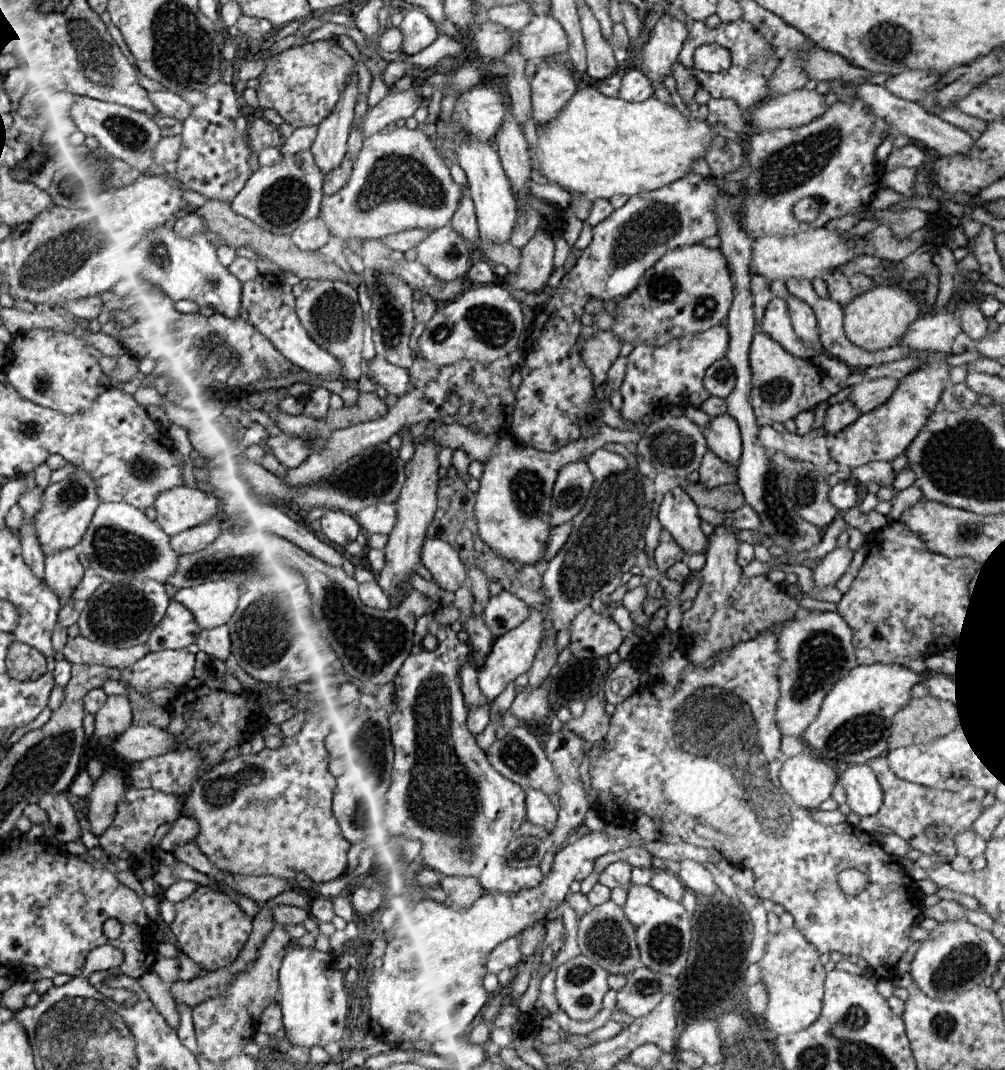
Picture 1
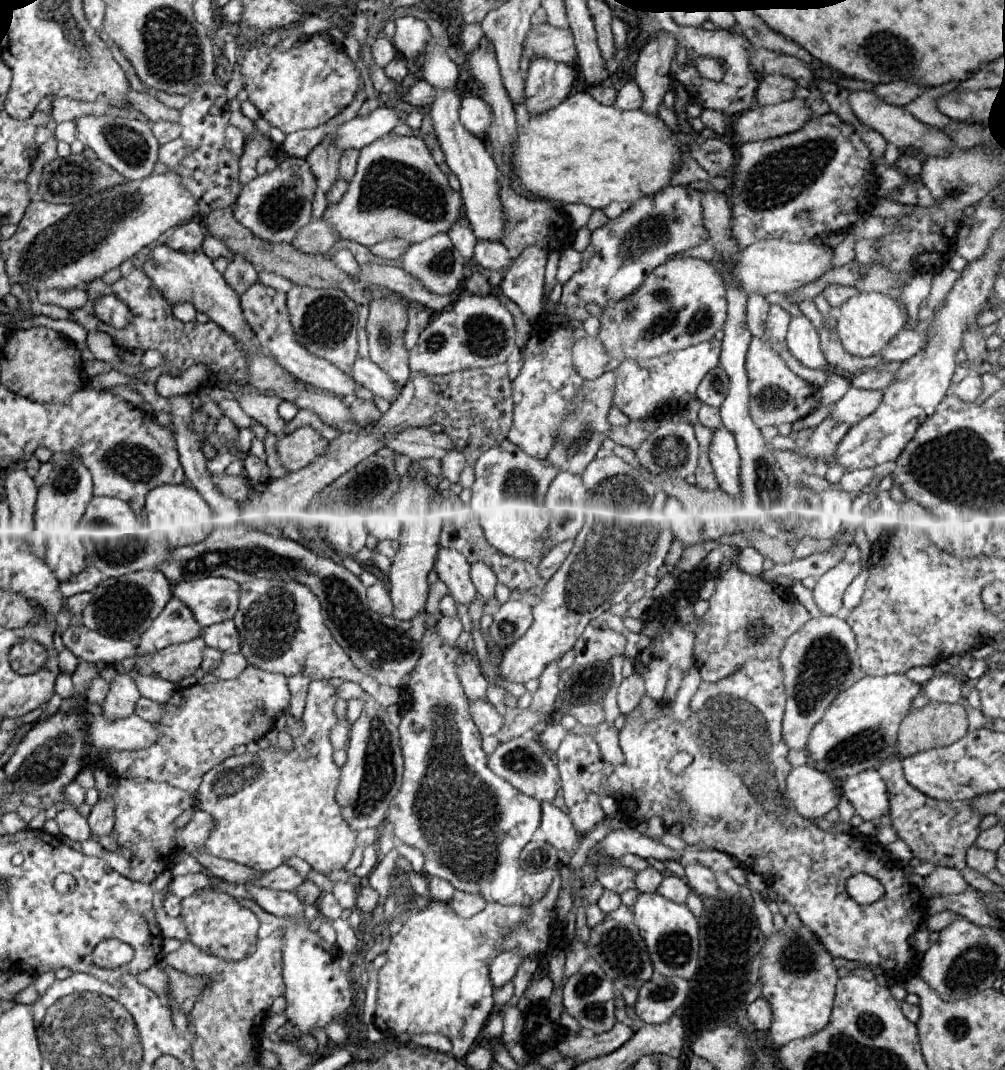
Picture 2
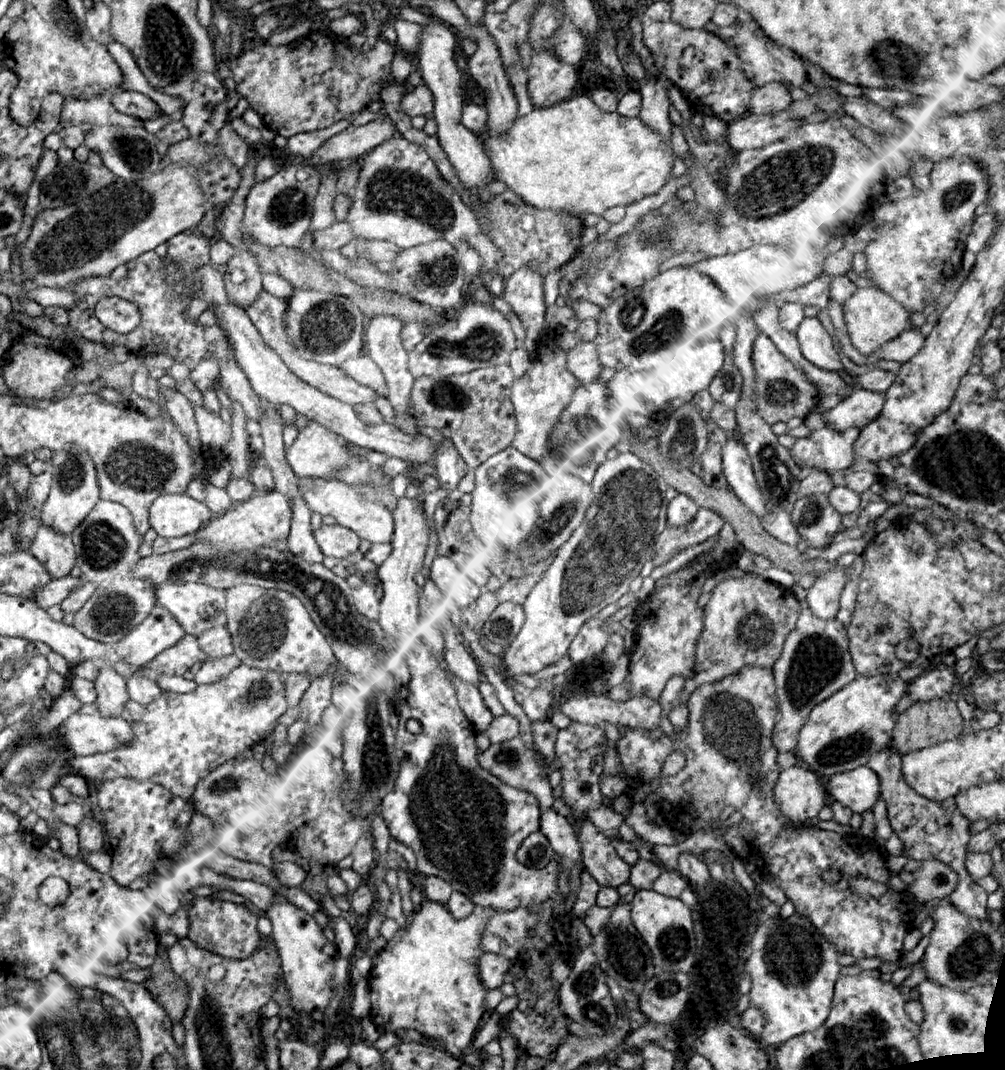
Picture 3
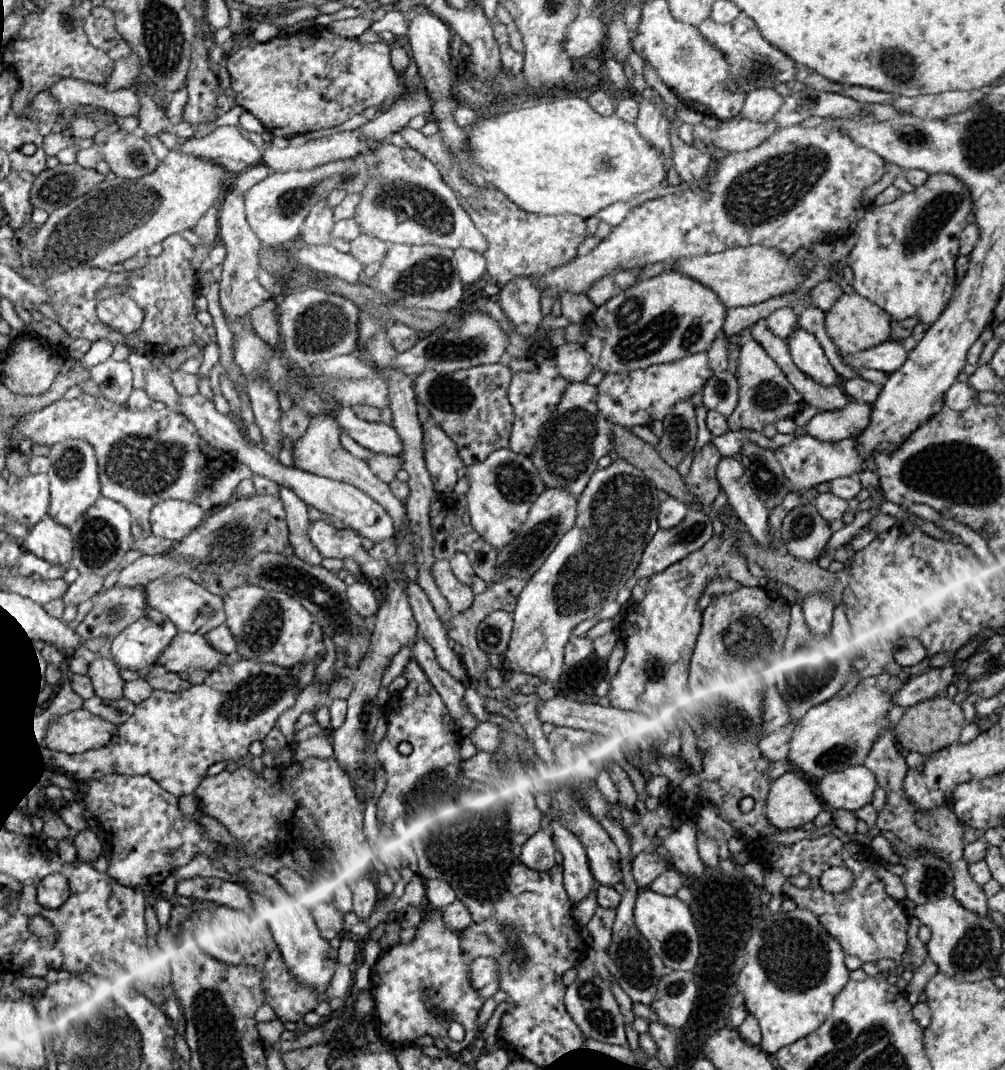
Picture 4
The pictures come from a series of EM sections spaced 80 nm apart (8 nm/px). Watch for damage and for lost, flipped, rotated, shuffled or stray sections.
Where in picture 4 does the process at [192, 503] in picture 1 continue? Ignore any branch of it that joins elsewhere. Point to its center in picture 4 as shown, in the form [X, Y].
[175, 520]

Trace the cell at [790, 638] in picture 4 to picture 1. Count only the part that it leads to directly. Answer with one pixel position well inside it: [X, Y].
[816, 651]

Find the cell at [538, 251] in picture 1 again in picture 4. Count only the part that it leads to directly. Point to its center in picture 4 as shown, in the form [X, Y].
[520, 298]

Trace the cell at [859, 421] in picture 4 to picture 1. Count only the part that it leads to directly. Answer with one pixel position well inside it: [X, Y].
[869, 394]

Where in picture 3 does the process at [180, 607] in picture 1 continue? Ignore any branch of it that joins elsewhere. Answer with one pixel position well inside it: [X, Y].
[161, 630]

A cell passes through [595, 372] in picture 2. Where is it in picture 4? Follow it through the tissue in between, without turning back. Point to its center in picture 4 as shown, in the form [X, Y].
[573, 360]

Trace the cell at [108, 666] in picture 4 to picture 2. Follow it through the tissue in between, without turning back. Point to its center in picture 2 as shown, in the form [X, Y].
[122, 703]

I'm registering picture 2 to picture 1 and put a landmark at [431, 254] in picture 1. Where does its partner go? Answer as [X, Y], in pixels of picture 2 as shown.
[427, 260]

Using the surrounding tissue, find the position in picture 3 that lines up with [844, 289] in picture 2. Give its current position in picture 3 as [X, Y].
[854, 286]

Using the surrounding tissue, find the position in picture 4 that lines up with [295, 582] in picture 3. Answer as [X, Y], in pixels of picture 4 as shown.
[293, 581]

